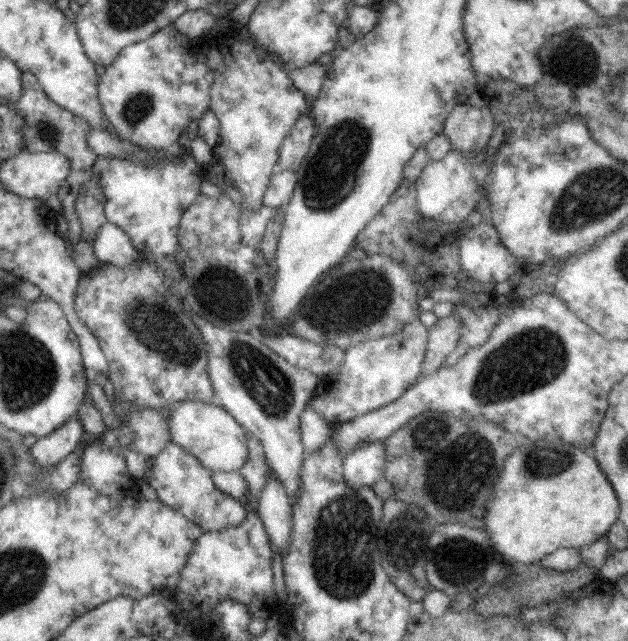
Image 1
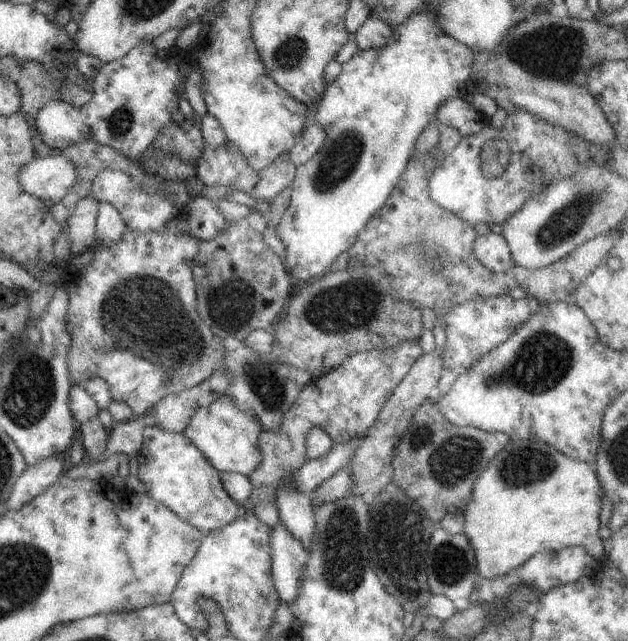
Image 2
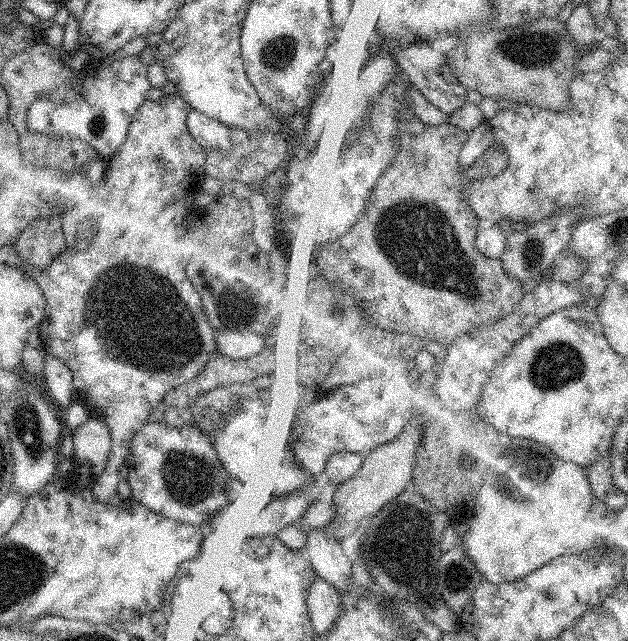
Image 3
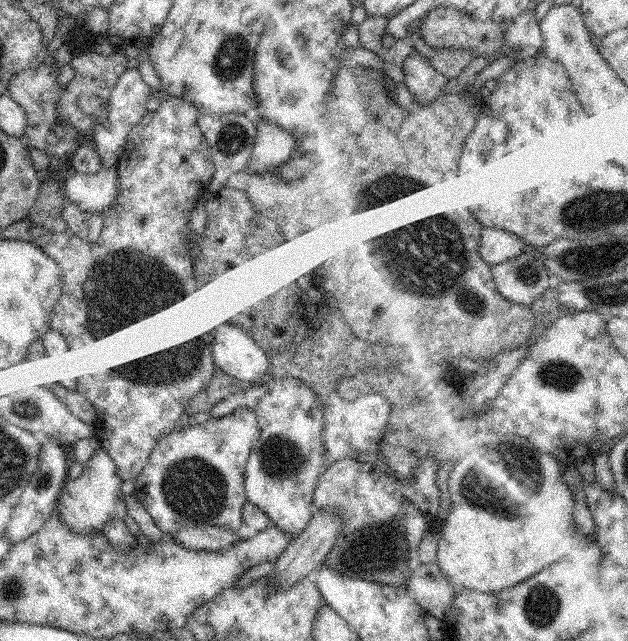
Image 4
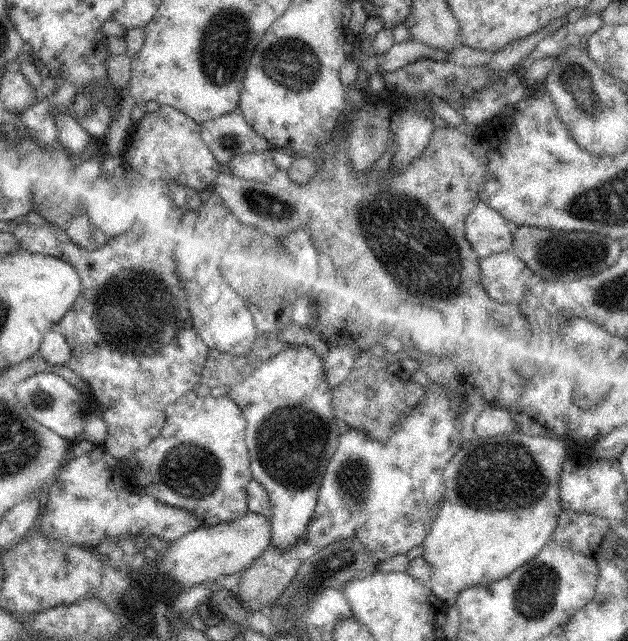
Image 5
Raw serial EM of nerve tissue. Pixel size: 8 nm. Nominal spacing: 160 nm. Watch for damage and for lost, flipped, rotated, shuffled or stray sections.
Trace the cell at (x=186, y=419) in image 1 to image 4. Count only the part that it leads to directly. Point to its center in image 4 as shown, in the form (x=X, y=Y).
(x=281, y=474)

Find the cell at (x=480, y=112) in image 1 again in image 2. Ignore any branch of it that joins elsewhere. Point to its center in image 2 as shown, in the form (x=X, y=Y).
(x=455, y=112)

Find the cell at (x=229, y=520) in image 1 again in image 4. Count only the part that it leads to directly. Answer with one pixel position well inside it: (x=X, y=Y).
(x=195, y=478)

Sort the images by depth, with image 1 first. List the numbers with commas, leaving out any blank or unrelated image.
1, 2, 3, 4, 5

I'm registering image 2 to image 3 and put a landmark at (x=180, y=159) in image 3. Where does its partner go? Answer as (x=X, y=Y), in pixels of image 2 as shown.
(x=195, y=166)

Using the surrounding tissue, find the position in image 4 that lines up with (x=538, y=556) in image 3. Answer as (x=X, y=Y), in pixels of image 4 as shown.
(x=526, y=566)

